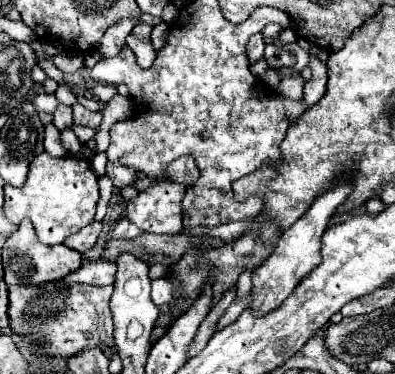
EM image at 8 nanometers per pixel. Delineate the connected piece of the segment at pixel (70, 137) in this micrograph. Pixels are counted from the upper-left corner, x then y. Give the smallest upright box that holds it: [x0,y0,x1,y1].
[62,130,82,154]

